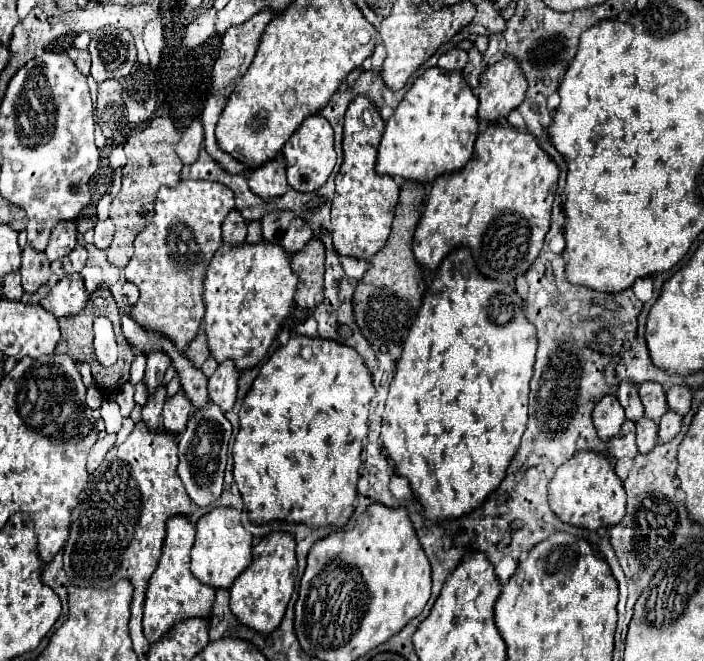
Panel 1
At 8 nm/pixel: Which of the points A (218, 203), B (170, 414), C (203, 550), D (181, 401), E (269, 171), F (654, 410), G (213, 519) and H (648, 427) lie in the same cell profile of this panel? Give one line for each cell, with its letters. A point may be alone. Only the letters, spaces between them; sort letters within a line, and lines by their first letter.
A
B D
C G
E
F
H

